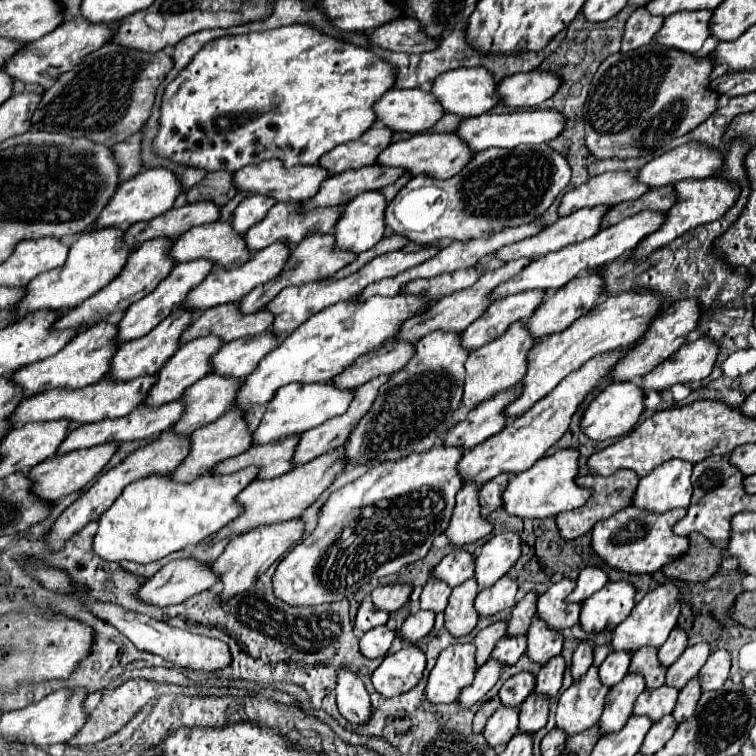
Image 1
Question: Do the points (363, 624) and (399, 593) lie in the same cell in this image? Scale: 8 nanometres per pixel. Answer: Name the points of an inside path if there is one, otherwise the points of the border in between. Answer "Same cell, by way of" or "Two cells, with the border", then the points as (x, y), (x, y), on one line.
Two cells, with the border (369, 593), (371, 595), (371, 601), (374, 603), (375, 609), (387, 610), (387, 613), (391, 613)

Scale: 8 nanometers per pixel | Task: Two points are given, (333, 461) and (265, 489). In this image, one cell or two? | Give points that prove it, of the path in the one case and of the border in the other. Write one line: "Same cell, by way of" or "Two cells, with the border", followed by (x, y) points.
Same cell, by way of (300, 476)

